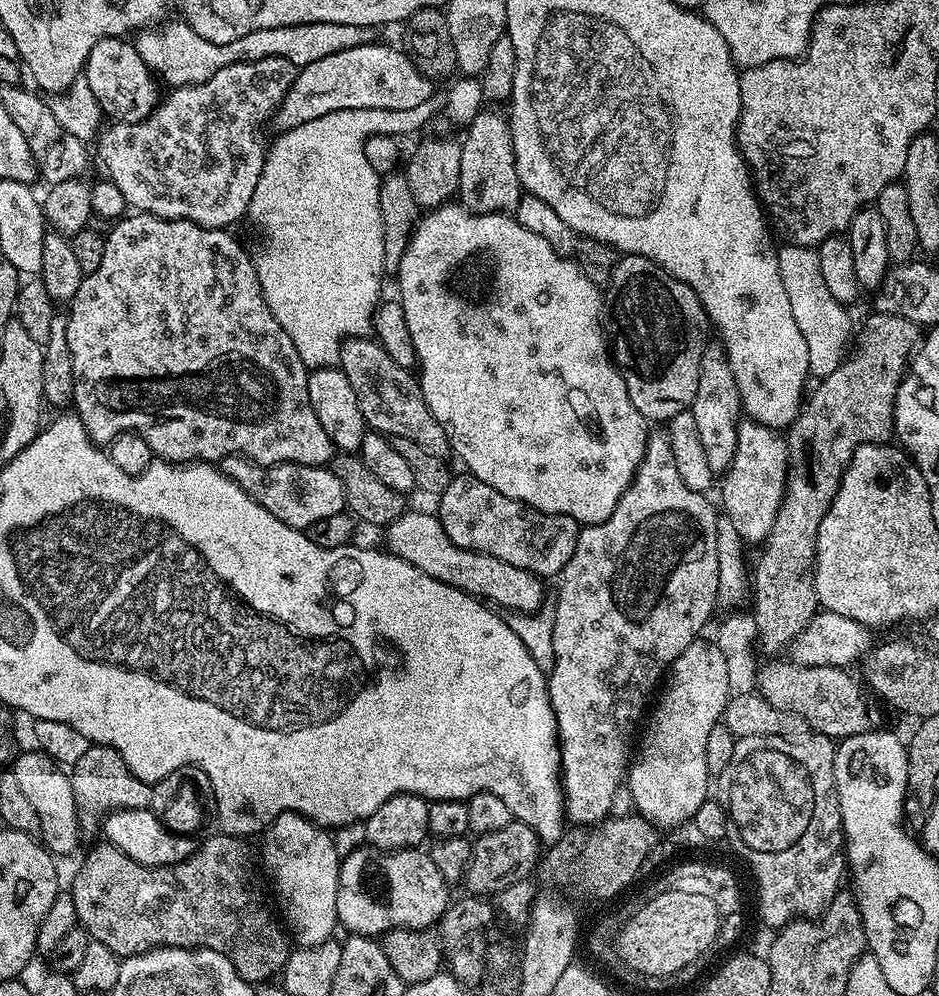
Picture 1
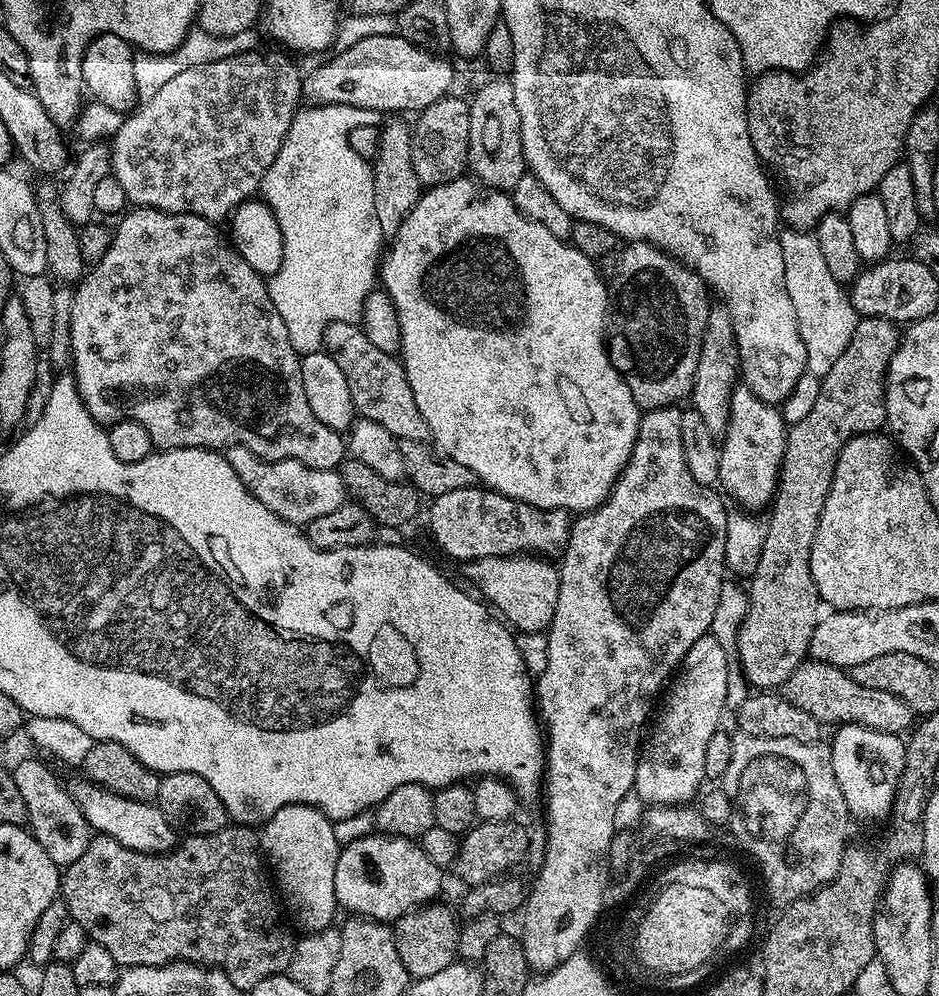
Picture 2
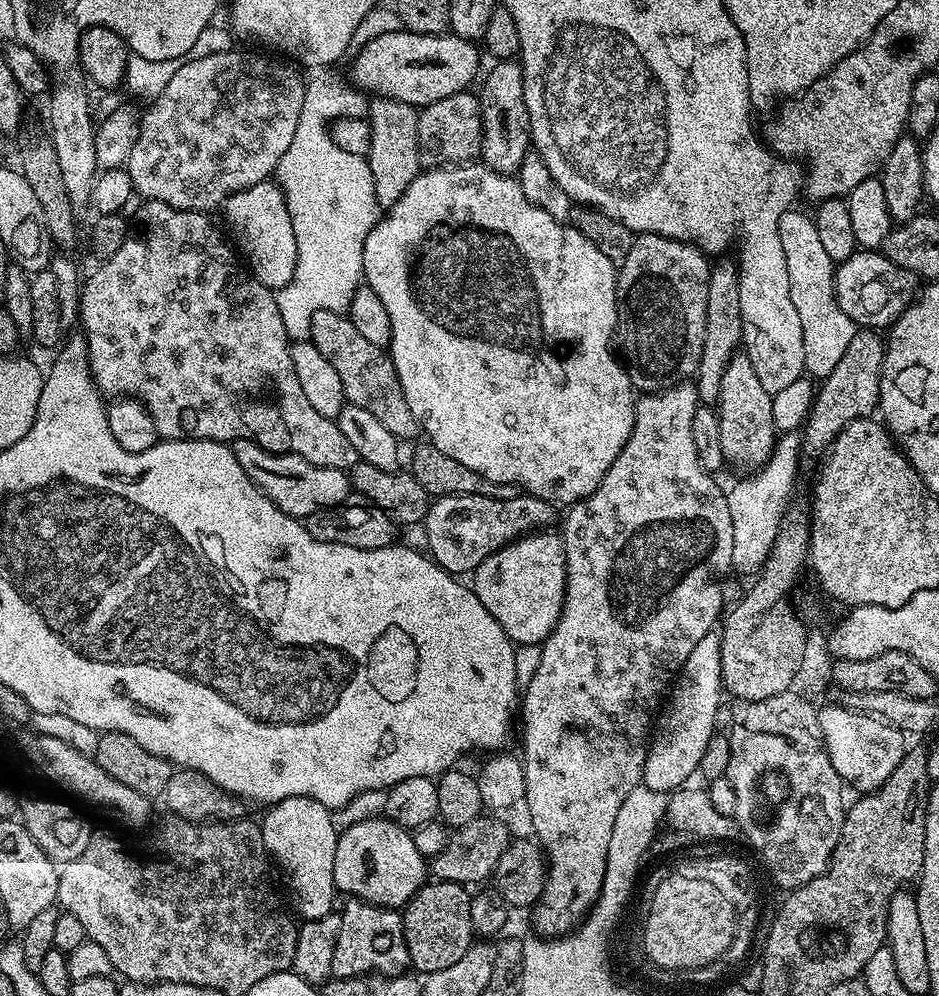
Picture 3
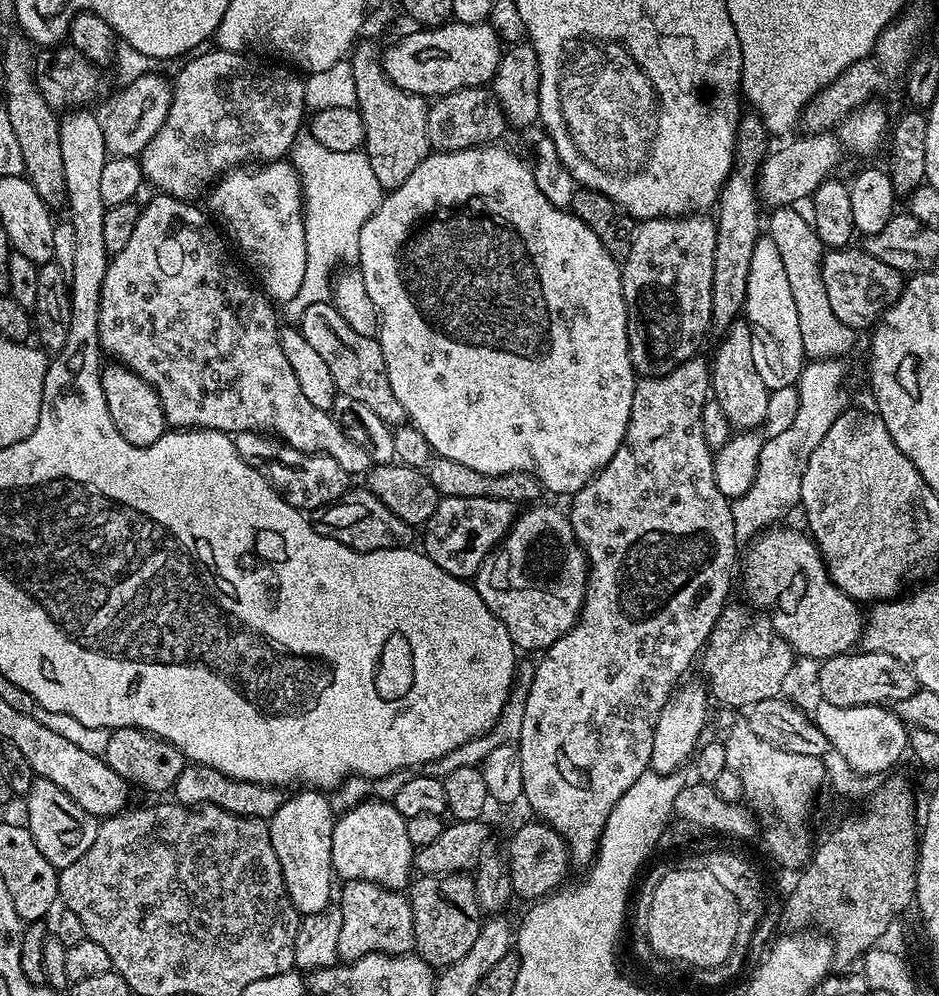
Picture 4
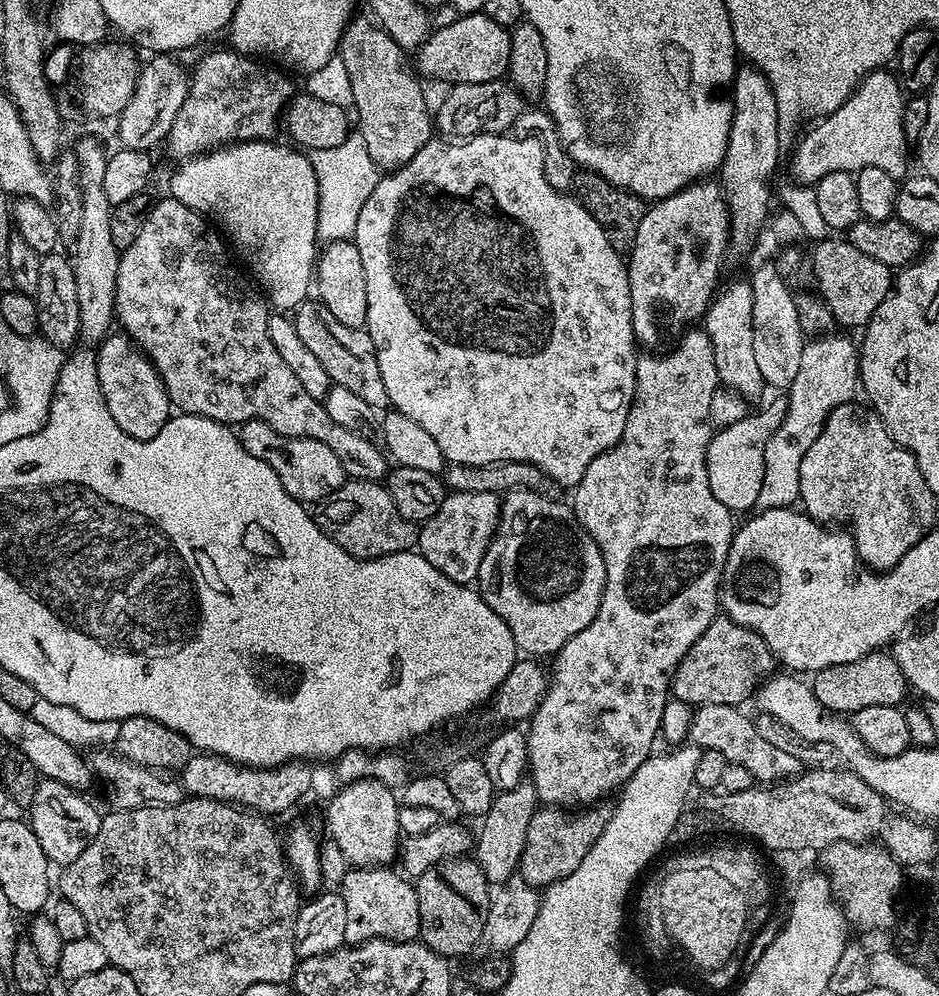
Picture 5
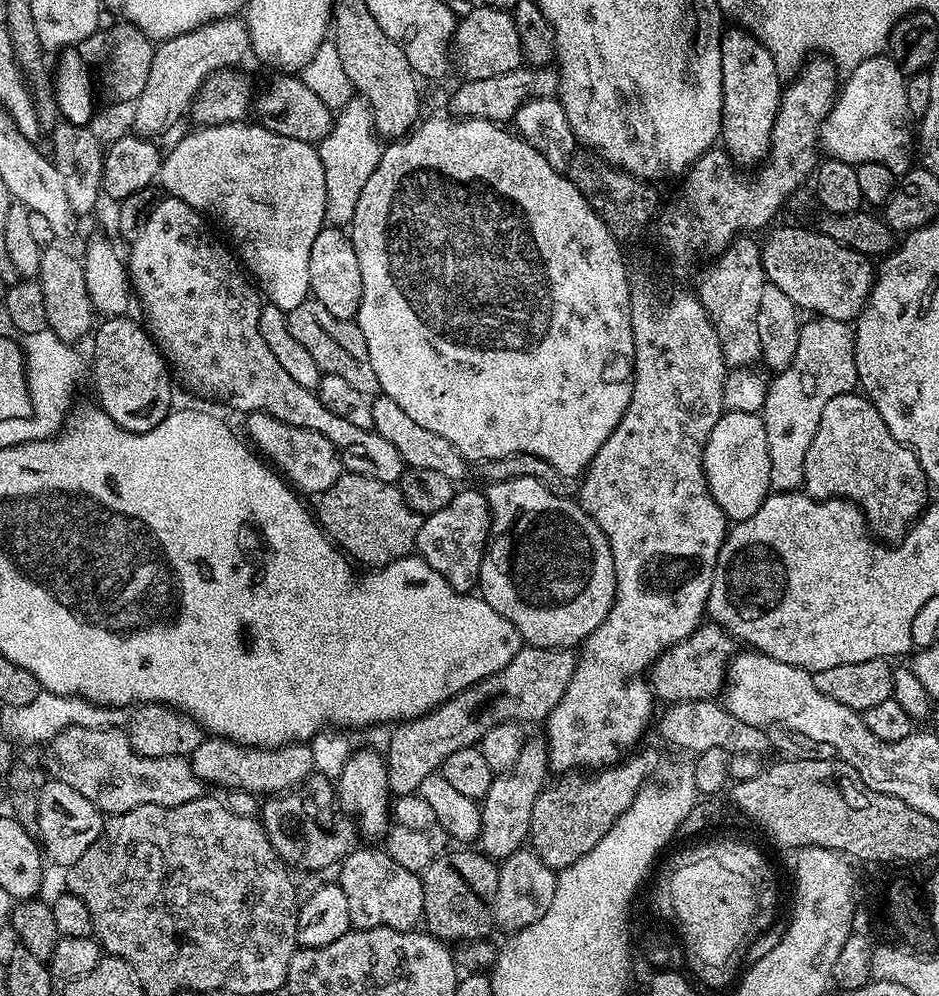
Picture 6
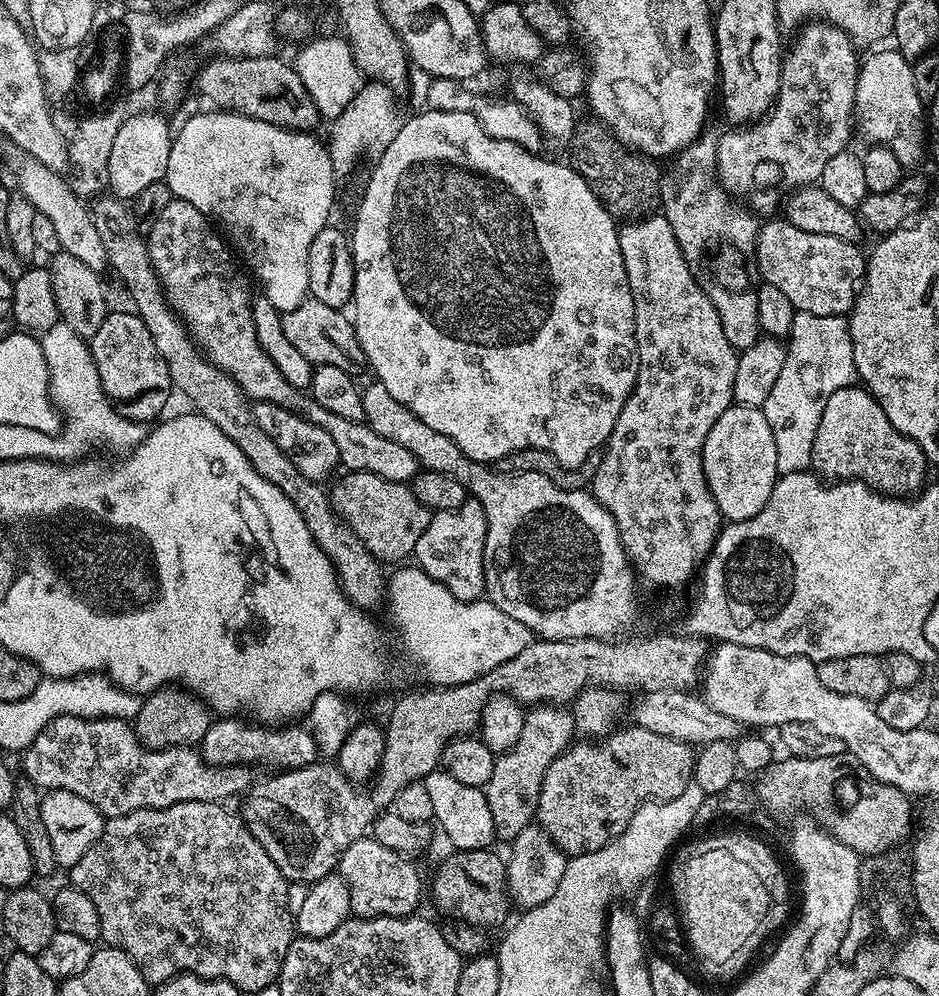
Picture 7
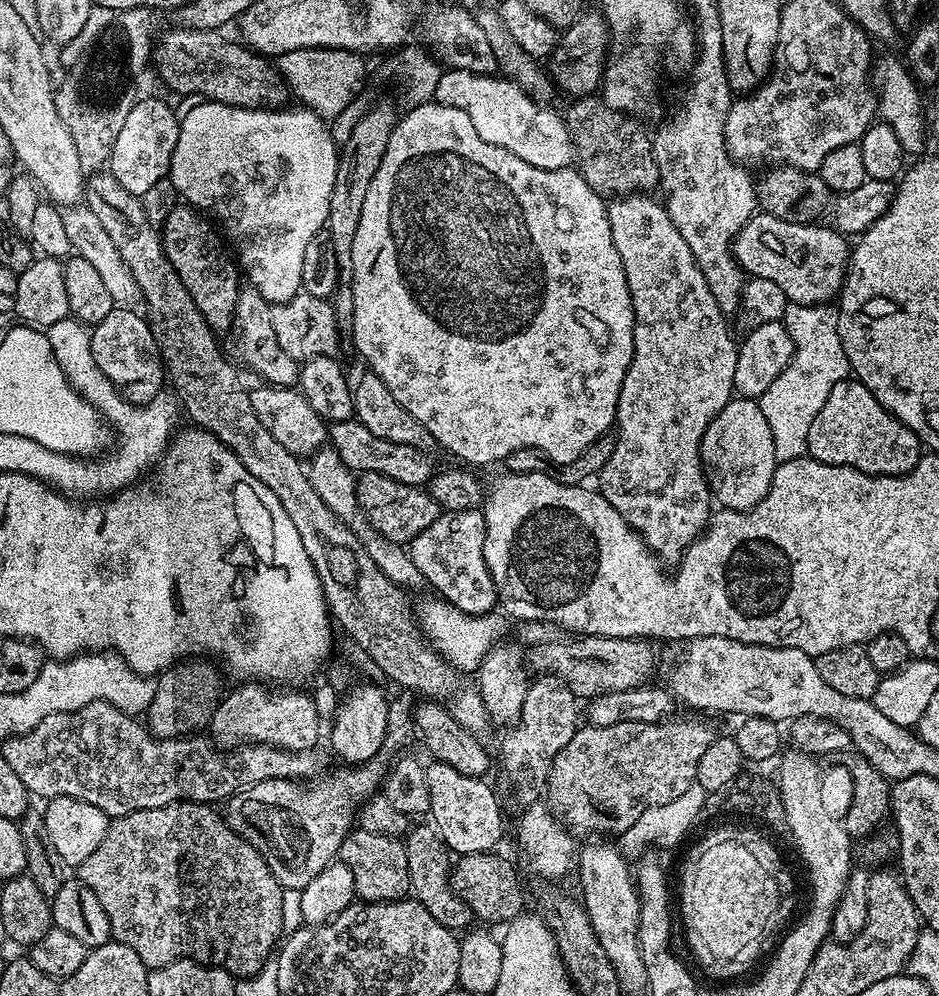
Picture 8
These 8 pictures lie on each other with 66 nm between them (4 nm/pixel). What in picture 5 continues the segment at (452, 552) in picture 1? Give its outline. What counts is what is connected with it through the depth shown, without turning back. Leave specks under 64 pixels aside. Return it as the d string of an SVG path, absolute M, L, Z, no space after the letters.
M530 490L507 493L506 503L500 509L500 527L484 551L478 591L490 610L510 626L510 634L514 634L521 653L532 658L555 657L574 634L582 634L594 622L605 586L606 562L602 550L598 550L598 542L594 542L589 532L580 527L576 513L563 499L542 498L542 494Z

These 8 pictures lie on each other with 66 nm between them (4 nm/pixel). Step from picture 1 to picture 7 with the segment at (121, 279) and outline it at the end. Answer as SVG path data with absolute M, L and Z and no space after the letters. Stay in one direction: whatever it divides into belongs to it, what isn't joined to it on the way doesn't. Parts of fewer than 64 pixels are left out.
M173 198L170 206L166 206L166 210L162 210L162 214L151 221L149 228L152 229L147 229L146 239L150 262L164 287L172 311L180 317L182 323L188 325L188 332L204 357L218 370L234 378L249 401L274 402L322 426L322 430L334 438L340 464L346 466L348 472L378 474L399 484L408 484L414 479L418 465L410 450L398 446L398 442L390 442L390 438L382 438L382 434L374 434L374 430L366 423L350 422L350 418L338 418L338 414L330 414L330 410L318 406L311 395L290 386L290 382L282 378L278 366L270 362L258 342L252 313L254 296L248 293L245 273L234 259L225 237L217 231L209 217L194 210L190 202Z

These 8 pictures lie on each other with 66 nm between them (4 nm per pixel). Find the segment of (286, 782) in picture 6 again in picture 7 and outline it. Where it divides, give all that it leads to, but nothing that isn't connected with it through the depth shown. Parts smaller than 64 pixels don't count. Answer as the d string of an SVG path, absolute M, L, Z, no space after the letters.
M216 718L212 725L206 730L206 738L198 745L198 751L211 768L221 768L222 766L253 766L252 764L273 764L273 769L287 770L289 768L305 768L307 764L315 764L318 760L318 751L315 738L307 727L296 722L289 723L287 726L272 727L261 726L259 723L251 722L247 724L244 718Z

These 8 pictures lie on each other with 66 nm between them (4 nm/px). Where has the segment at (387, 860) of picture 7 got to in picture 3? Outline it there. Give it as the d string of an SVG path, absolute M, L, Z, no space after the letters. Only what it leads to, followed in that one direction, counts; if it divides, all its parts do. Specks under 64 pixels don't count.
M348 898L340 912L342 926L334 946L332 976L352 980L355 976L403 976L409 971L408 951L404 937L404 918L397 909L380 908L366 900Z

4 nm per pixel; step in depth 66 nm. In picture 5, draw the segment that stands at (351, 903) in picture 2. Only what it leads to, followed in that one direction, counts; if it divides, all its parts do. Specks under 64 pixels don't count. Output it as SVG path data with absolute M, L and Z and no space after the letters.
M376 779L356 780L343 785L336 796L327 801L328 832L345 860L353 868L388 866L397 859L402 833L398 826L401 805L393 789Z

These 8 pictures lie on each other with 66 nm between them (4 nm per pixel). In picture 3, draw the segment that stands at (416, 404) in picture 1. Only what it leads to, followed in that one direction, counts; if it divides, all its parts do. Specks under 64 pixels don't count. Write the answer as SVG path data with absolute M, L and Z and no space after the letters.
M318 310L310 322L310 330L312 344L318 346L318 350L330 358L330 366L338 370L345 401L362 406L362 410L370 410L370 414L374 414L374 418L378 418L378 422L382 422L382 426L386 426L386 430L390 430L390 434L394 434L397 440L415 441L415 436L419 437L422 429L414 414L410 414L410 405L406 403L406 394L402 394L391 355L385 349L366 342L366 338L354 330L347 315L338 312Z

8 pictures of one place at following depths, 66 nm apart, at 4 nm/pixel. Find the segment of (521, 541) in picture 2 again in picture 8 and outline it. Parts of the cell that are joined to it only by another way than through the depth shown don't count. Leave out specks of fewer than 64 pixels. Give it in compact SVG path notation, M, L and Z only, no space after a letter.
M483 511L470 512L444 512L422 534L415 536L406 551L411 556L414 566L422 574L425 585L433 588L439 599L446 600L458 610L462 610L471 616L487 616L497 607L496 587L494 578L490 578L490 570L486 566L484 557L484 543L486 542L486 525L484 525Z

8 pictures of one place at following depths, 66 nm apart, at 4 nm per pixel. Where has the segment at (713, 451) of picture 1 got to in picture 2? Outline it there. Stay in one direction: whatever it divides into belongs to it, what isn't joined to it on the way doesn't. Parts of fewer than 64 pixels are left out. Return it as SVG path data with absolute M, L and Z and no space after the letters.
M716 302L708 309L706 334L702 334L702 350L698 354L698 370L694 370L694 386L690 397L690 407L698 410L698 415L706 422L714 437L723 437L724 431L728 429L730 398L738 387L739 376L740 355L738 342L734 338L734 322L723 303Z

